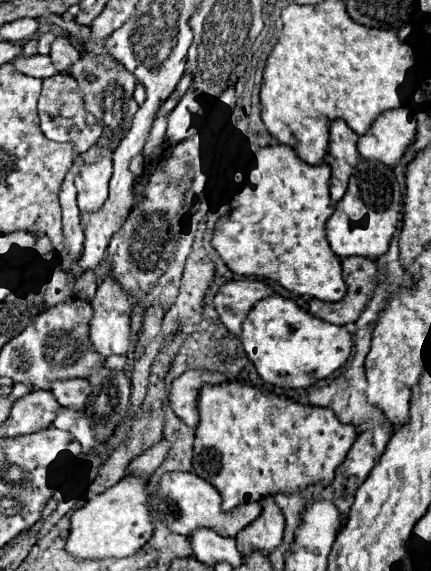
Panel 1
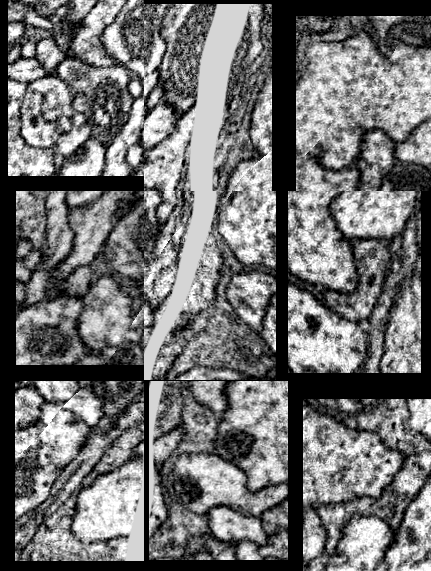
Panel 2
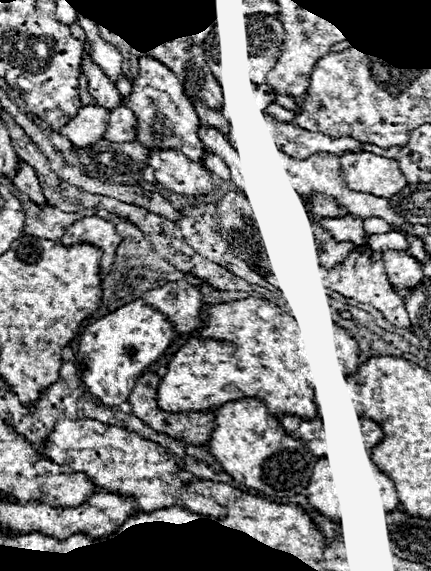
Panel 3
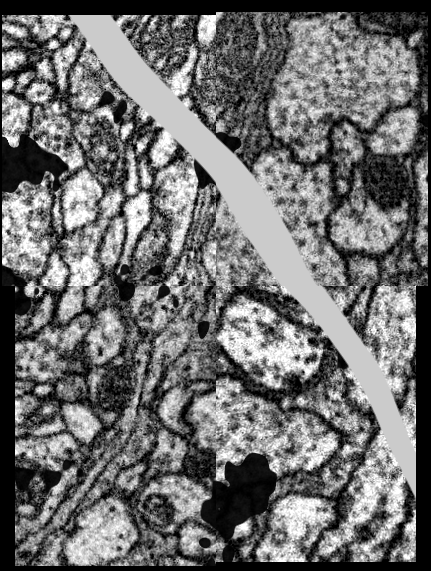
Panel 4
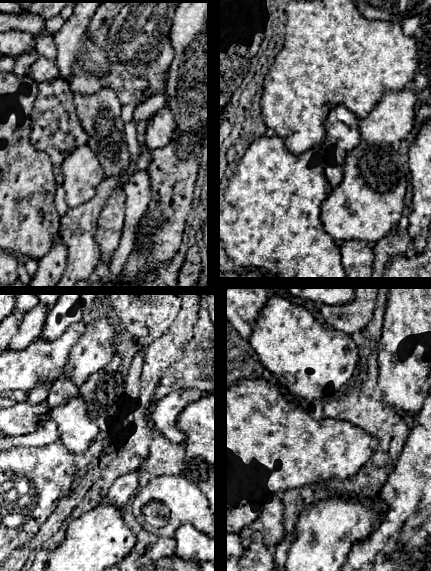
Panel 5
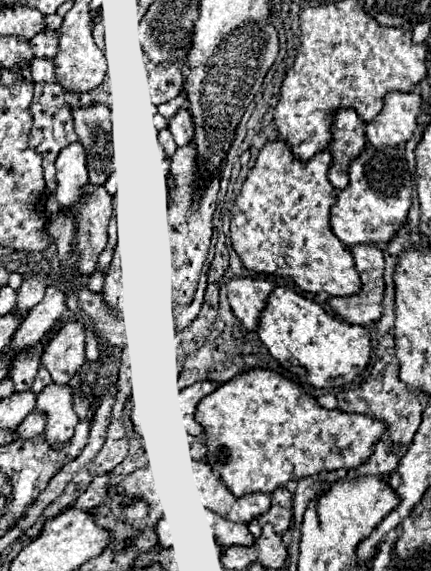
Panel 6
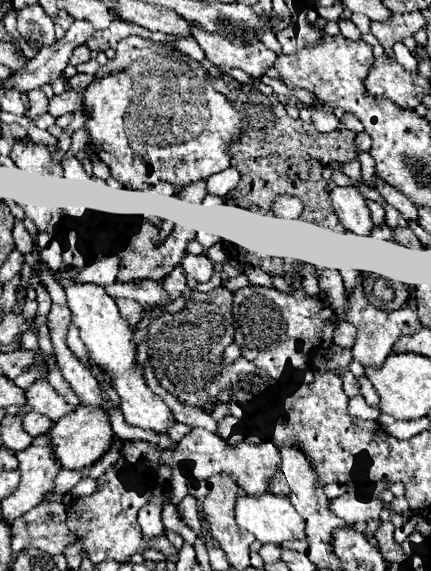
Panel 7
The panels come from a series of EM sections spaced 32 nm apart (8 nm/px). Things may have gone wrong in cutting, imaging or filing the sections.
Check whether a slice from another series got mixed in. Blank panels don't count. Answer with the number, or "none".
7

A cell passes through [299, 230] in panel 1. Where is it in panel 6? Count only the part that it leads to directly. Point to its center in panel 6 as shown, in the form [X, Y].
[278, 225]

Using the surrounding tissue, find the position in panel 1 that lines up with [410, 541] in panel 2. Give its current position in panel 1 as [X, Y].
[358, 525]

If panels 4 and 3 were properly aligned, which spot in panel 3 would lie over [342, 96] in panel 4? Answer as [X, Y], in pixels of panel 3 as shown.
[408, 435]

